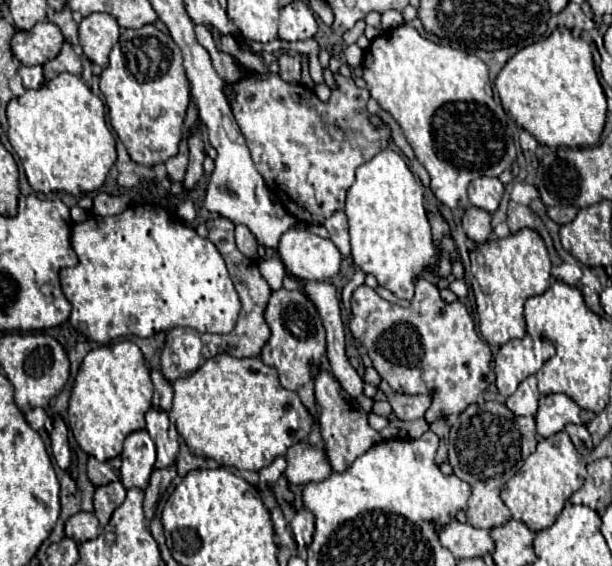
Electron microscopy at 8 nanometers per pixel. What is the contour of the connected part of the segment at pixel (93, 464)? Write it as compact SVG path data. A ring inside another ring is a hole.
M94 457L88 459L88 479L98 487L98 485L106 485L110 481L116 481L118 471L112 467L112 463L100 463Z

